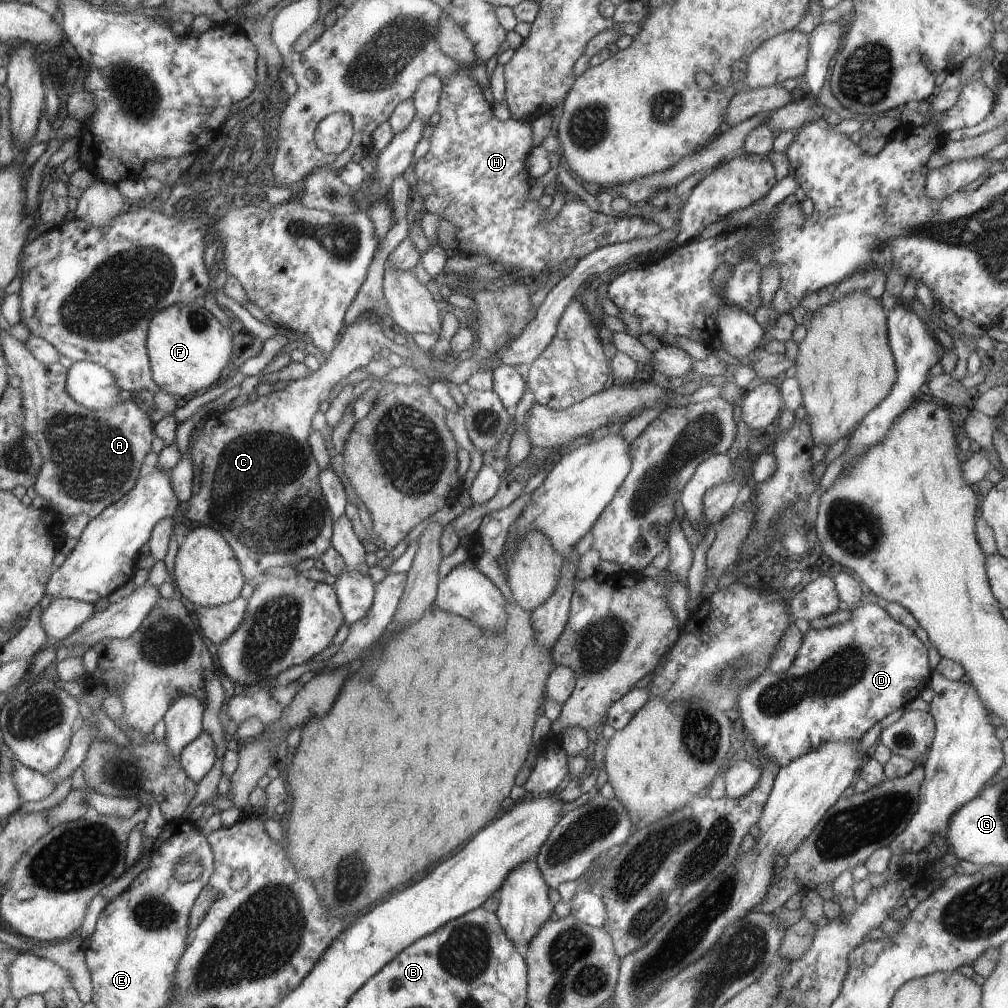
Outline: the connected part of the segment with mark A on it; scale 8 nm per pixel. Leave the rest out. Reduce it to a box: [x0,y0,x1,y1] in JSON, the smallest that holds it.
[2,320,154,519]

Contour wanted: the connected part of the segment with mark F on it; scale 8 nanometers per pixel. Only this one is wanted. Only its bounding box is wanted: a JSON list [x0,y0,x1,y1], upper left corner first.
[147,303,232,398]

